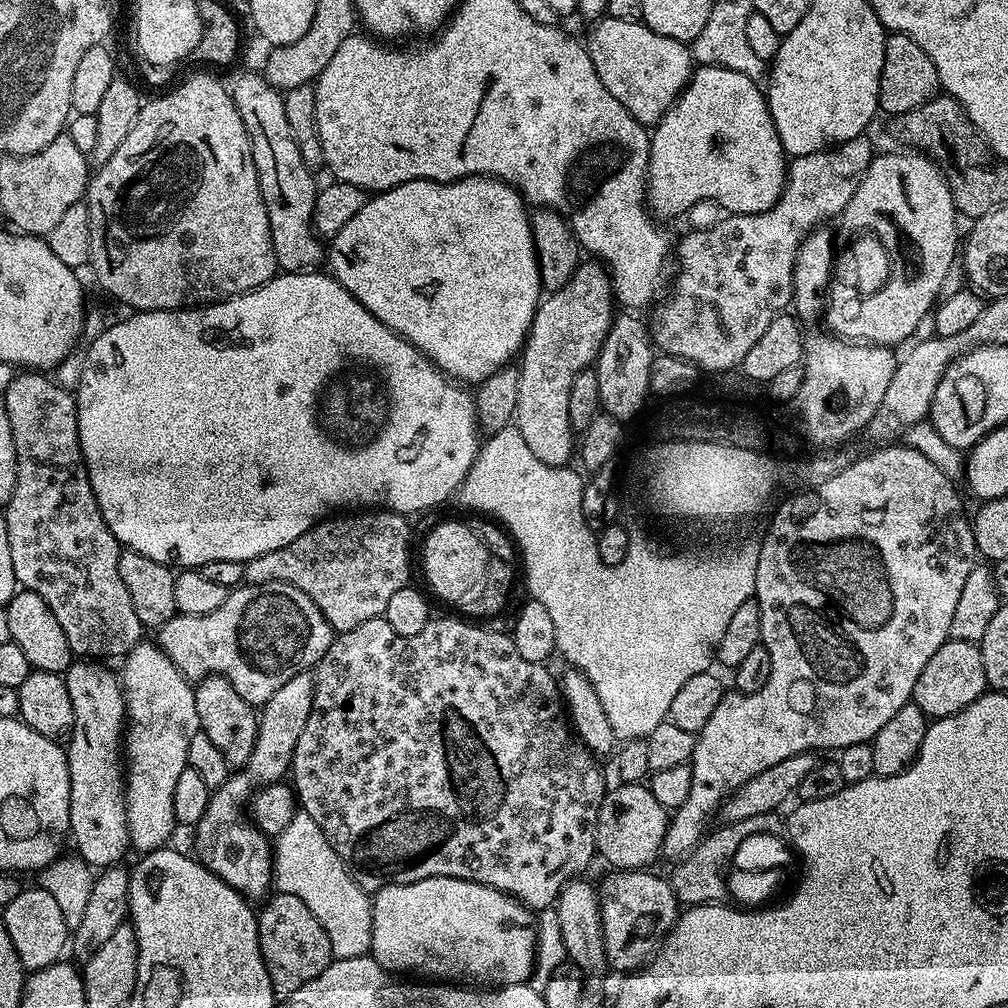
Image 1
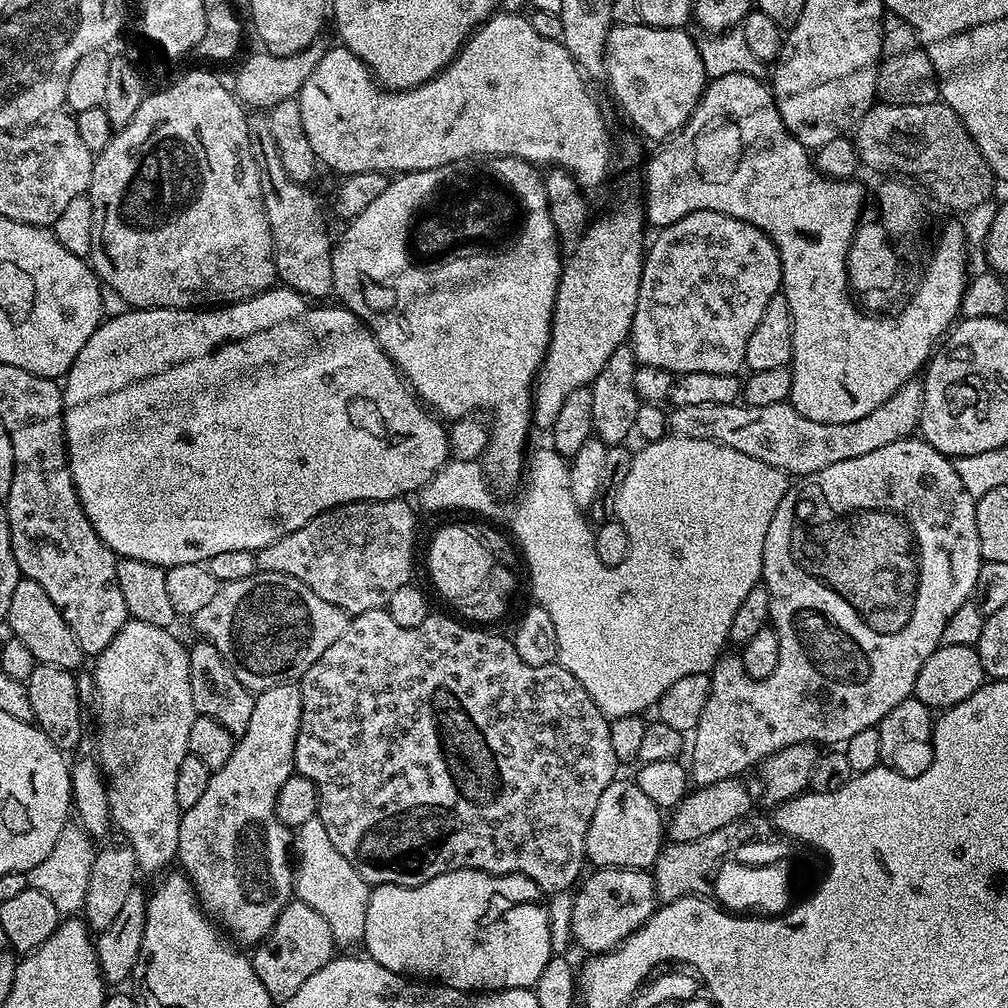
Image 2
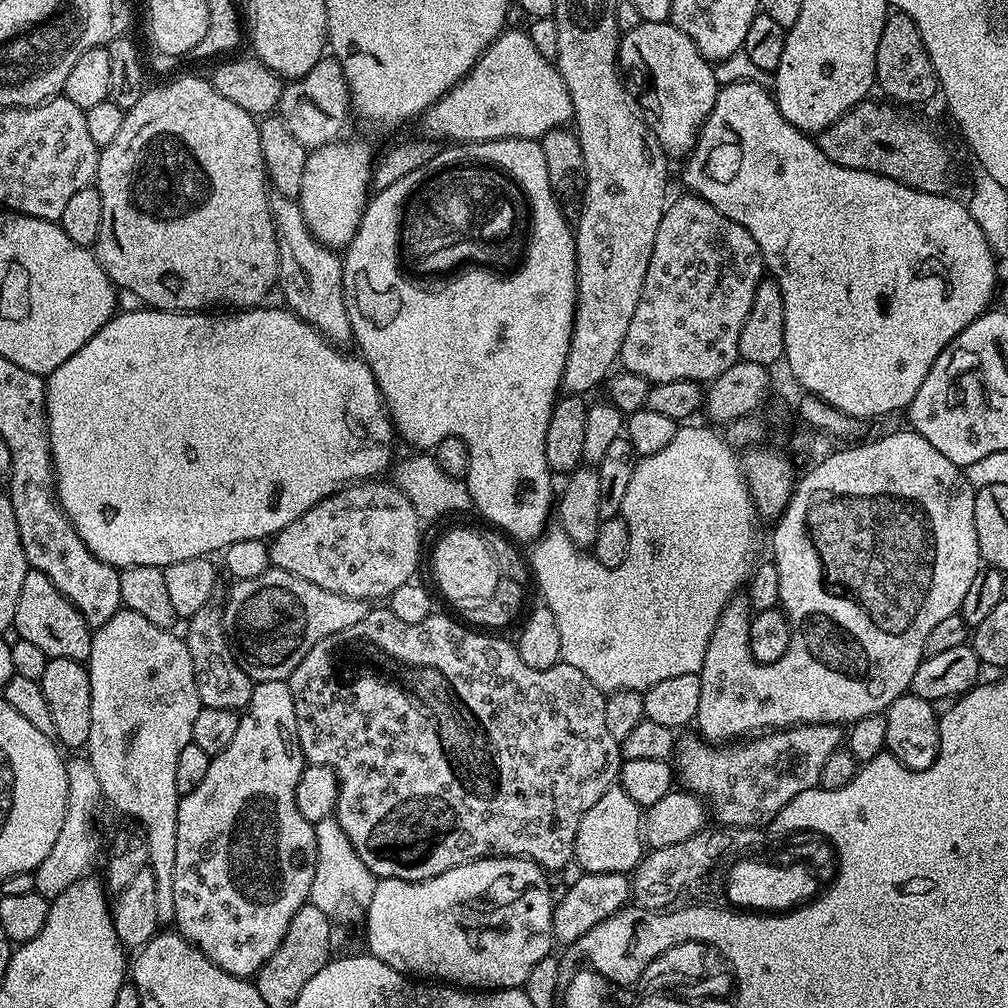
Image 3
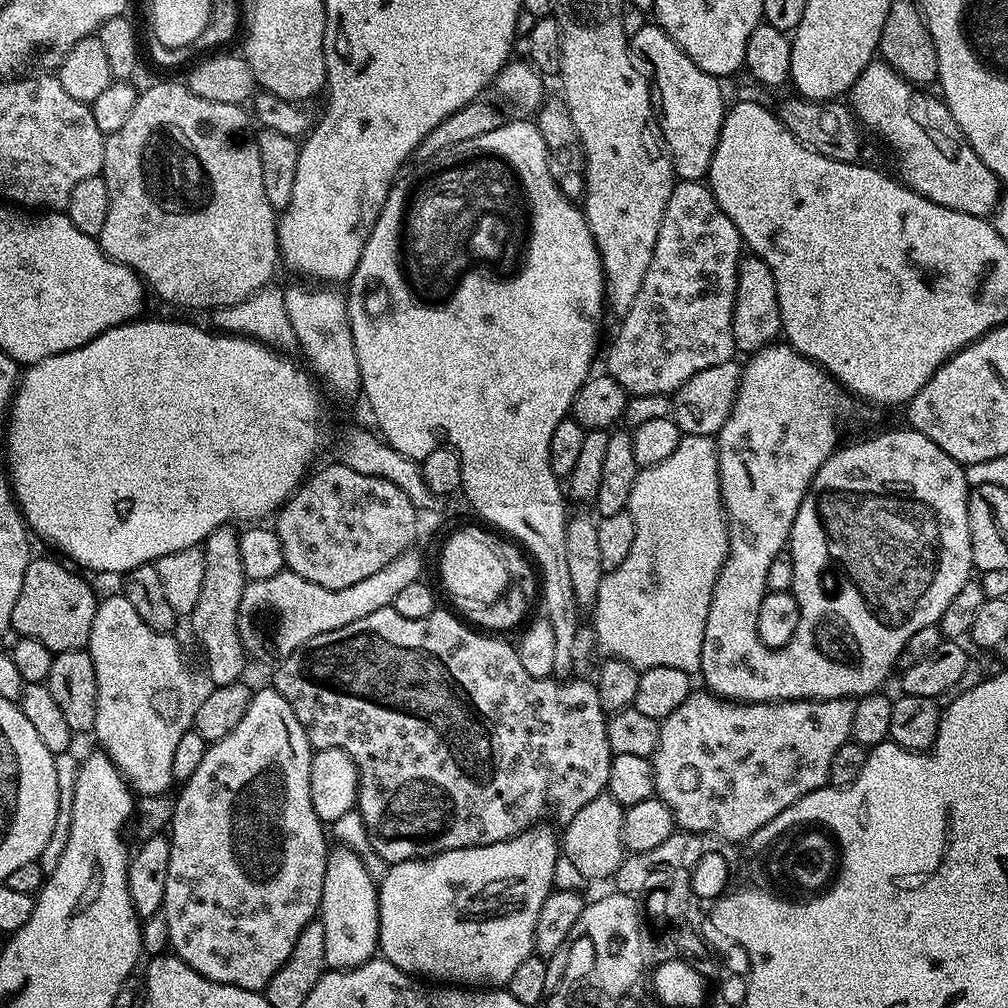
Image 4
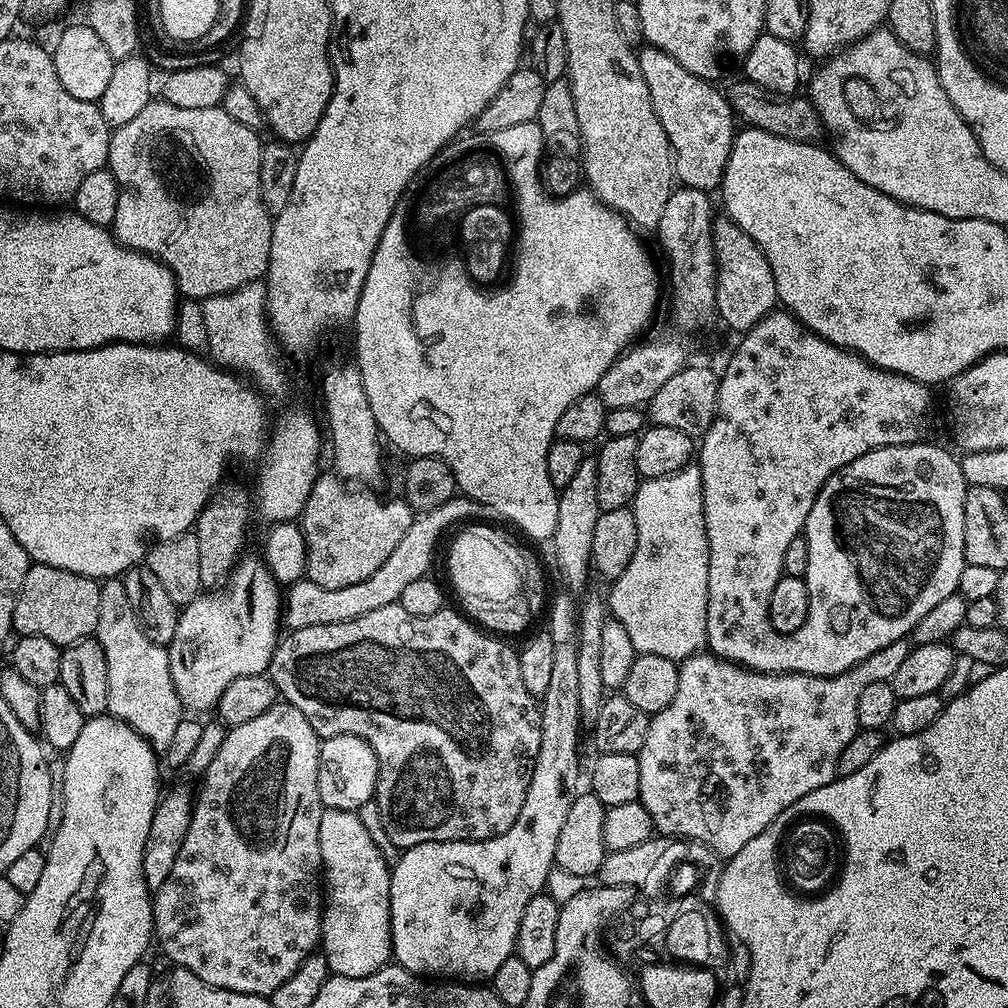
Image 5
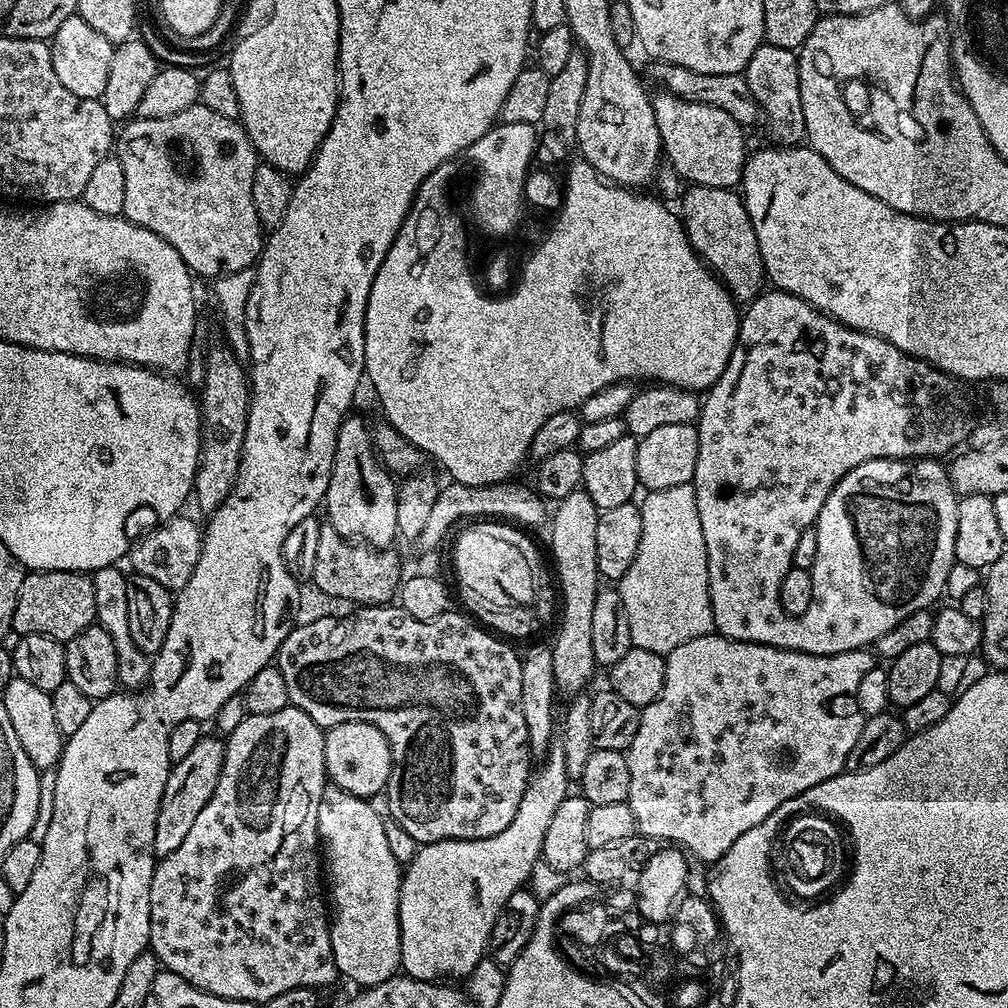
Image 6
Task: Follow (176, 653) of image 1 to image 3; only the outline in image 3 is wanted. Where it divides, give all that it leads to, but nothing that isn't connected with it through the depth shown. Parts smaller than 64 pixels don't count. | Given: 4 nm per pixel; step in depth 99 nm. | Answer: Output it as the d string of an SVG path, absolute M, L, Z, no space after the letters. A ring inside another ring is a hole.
M269 567L258 578L238 580L231 586L228 601L222 604L224 633L228 635L232 657L254 682L287 681L294 666L322 638L362 622L370 610L369 601L330 594L330 590L322 590L322 586L314 586L314 582L306 582L281 568Z

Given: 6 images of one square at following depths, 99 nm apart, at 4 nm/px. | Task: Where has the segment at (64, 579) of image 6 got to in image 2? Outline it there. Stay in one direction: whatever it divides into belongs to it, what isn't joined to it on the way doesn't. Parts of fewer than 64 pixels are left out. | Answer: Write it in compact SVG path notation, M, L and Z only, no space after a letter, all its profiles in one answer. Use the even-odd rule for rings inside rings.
M22 578L18 586L14 586L14 595L10 597L10 610L6 621L14 630L16 639L21 640L30 649L30 654L34 654L37 664L76 670L80 668L80 663L85 663L86 657L82 646L78 646L78 638L74 638L70 626L66 624L66 618L62 618L58 606L50 602L46 590L42 590L38 582Z

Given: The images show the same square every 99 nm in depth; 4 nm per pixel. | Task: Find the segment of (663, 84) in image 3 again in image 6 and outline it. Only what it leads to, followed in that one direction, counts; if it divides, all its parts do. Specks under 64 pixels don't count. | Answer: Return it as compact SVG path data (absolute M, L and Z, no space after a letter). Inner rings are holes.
M663 90L657 92L652 96L652 105L658 122L660 147L681 181L689 185L735 189L744 178L746 151L742 125L734 122L726 110L718 110L718 106L683 100Z

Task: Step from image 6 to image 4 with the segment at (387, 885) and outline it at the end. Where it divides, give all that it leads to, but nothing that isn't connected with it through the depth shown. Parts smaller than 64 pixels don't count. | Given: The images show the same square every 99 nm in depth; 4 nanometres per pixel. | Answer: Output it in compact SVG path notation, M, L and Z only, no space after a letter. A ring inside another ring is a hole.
M349 846L336 847L328 854L318 919L324 927L325 965L332 970L343 970L357 968L377 955L380 946L380 894L377 881L372 881L360 857L363 855Z

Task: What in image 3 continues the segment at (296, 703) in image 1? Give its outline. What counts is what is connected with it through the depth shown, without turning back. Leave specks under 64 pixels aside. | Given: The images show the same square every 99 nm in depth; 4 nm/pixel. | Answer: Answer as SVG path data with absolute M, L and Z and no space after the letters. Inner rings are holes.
M262 680L252 689L252 697L248 707L243 709L238 731L235 732L230 746L222 750L222 754L212 757L210 770L206 770L206 778L202 778L199 786L194 786L190 794L181 796L178 806L178 846L174 850L174 921L175 931L186 937L214 966L226 970L226 974L255 977L261 966L267 962L290 927L291 919L304 904L309 903L310 886L316 873L316 826L302 814L298 814L296 805L296 787L298 778L304 772L306 761L298 742L298 722L294 718L294 698L290 694L287 683L282 680Z

